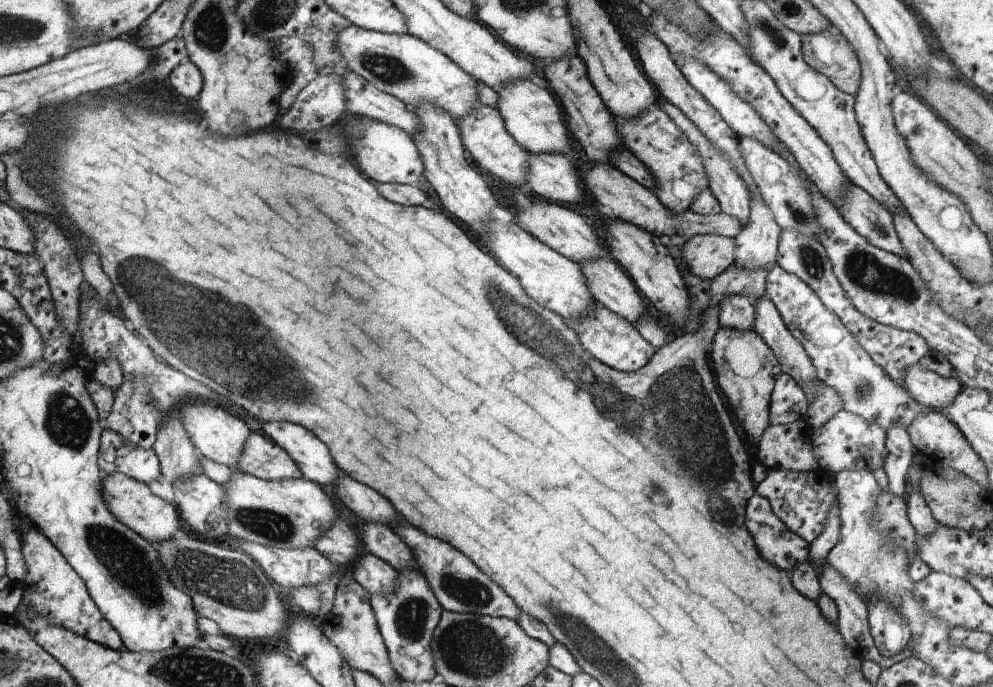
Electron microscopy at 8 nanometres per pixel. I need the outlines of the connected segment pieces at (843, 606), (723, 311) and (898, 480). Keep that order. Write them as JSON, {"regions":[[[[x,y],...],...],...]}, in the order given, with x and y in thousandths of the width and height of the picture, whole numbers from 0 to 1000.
{"regions":[[[[833,818],[823,824],[824,841],[828,862],[838,869],[844,886],[843,913],[852,933],[852,937],[859,946],[859,952],[869,962],[878,962],[885,967],[888,974],[893,974],[901,965],[907,964],[915,956],[922,956],[922,940],[924,939],[924,926],[917,926],[912,937],[912,943],[901,952],[900,955],[890,955],[881,939],[878,929],[873,892],[872,873],[868,870],[853,846],[853,841],[848,838],[845,830],[842,830],[838,822]]],[[[731,429],[724,440],[724,472],[746,482],[758,480],[760,448],[758,437],[751,429]]],[[[896,622],[891,640],[889,681],[898,719],[909,722],[912,696],[919,675],[920,649],[910,622]]]]}

